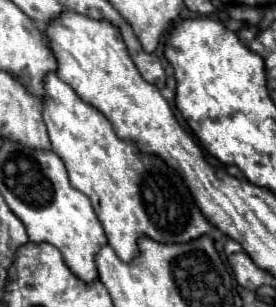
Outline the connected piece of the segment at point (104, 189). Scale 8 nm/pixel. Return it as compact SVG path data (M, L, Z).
M52 71L46 73L44 77L42 117L48 127L52 151L64 161L72 187L82 191L92 201L92 207L104 227L108 245L116 251L116 255L122 261L132 261L132 257L138 253L136 241L142 235L160 243L186 243L190 239L210 233L212 225L194 203L194 197L188 191L182 177L172 167L168 167L158 155L142 153L132 141L118 139L110 121L96 107L84 103L74 93L74 89L64 81L60 81L58 75Z

